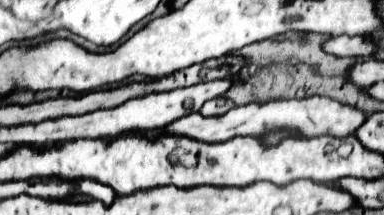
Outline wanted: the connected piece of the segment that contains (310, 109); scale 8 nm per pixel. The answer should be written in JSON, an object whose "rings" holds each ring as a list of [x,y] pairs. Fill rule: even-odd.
{"rings":[[[307,97],[307,99],[289,99],[289,101],[269,101],[269,103],[249,103],[249,105],[241,105],[241,107],[233,107],[229,113],[221,115],[221,117],[203,117],[201,113],[191,113],[187,117],[181,117],[179,121],[173,121],[171,125],[167,125],[167,129],[151,129],[151,133],[143,133],[143,131],[135,131],[147,139],[157,139],[161,135],[179,135],[179,137],[189,137],[195,141],[203,141],[203,143],[223,143],[229,141],[237,135],[251,135],[251,137],[261,137],[267,131],[273,129],[281,129],[287,127],[291,131],[295,131],[301,137],[319,137],[319,135],[331,135],[331,137],[347,137],[353,135],[355,129],[359,127],[359,123],[365,121],[365,113],[343,105],[335,99],[329,97]]]}

